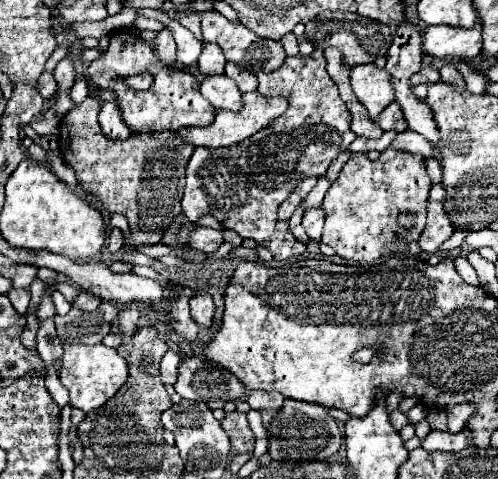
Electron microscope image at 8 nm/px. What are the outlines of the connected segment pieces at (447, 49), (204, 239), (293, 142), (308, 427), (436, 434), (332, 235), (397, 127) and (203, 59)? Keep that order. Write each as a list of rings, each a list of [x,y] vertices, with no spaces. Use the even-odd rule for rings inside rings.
[[[481,20],[473,28],[447,28],[447,26],[429,26],[425,32],[425,50],[429,56],[443,62],[473,60],[481,54]]]
[[[193,226],[189,236],[191,236],[191,246],[205,252],[205,254],[213,254],[225,242],[223,232],[213,230],[213,228],[197,228],[197,226]]]
[[[313,50],[309,56],[297,54],[287,56],[283,64],[269,74],[257,74],[259,88],[263,96],[283,96],[289,100],[289,108],[283,116],[273,120],[265,130],[259,130],[251,138],[227,146],[227,148],[195,148],[189,164],[187,164],[187,186],[181,200],[183,214],[211,214],[215,220],[227,228],[237,230],[243,238],[253,238],[257,244],[263,244],[273,252],[273,258],[277,262],[295,258],[305,254],[307,246],[299,242],[291,232],[279,232],[275,228],[277,222],[277,208],[281,202],[289,198],[289,194],[295,190],[295,186],[309,178],[309,176],[323,176],[329,168],[329,164],[357,138],[355,132],[351,132],[351,112],[347,104],[343,104],[339,90],[335,88],[335,82],[329,78],[325,70],[325,58],[321,50]]]
[[[287,398],[269,428],[269,454],[273,460],[331,460],[341,444],[343,436],[339,424],[329,416],[329,410],[319,404]]]
[[[467,428],[461,430],[459,434],[433,430],[421,442],[427,452],[459,452],[459,450],[471,446],[471,432]]]
[[[387,148],[375,162],[365,154],[351,156],[325,194],[323,210],[327,218],[321,242],[355,264],[371,264],[377,258],[407,252],[407,244],[417,242],[425,228],[429,186],[425,160],[419,154]],[[405,210],[417,214],[417,224],[411,230],[397,224],[397,216]]]
[[[397,102],[389,104],[375,120],[383,130],[395,130],[395,132],[405,132],[407,130],[407,120],[403,118],[403,112]]]
[[[205,44],[203,52],[197,60],[197,68],[205,74],[205,76],[215,76],[215,74],[223,74],[225,70],[225,56],[223,50],[217,44]]]

